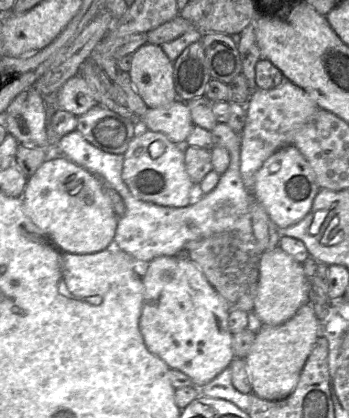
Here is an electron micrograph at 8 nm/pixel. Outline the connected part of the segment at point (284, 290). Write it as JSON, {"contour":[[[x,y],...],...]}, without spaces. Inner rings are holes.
{"contour":[[[278,246],[263,252],[259,264],[259,282],[255,297],[253,313],[262,324],[278,326],[292,318],[298,309],[309,302],[310,282],[302,263]]]}

